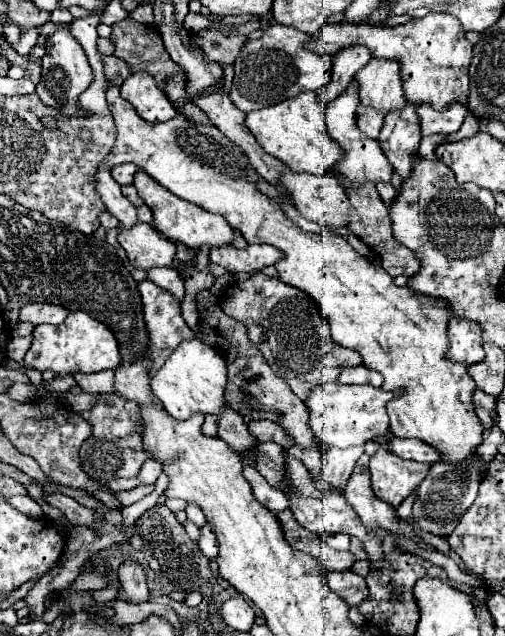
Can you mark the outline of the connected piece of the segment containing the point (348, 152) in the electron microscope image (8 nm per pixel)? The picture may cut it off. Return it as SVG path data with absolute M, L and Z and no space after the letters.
M352 81L348 85L348 89L334 99L328 107L326 107L326 125L328 131L332 135L332 139L336 139L344 151L344 159L340 159L330 171L328 175L332 177L346 177L350 183L390 183L392 179L392 165L388 165L388 159L384 157L384 151L380 149L376 139L368 139L364 133L360 133L360 129L356 127L356 107L360 105L358 93L356 93L356 81Z

